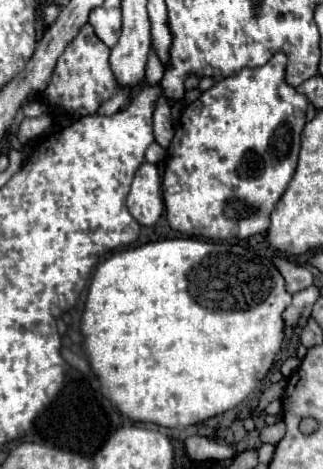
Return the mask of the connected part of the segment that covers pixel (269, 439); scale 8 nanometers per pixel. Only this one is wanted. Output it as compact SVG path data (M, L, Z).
M279 421L279 423L271 425L271 427L263 427L259 439L261 439L263 443L271 443L271 445L275 445L283 435L285 435L285 423Z

